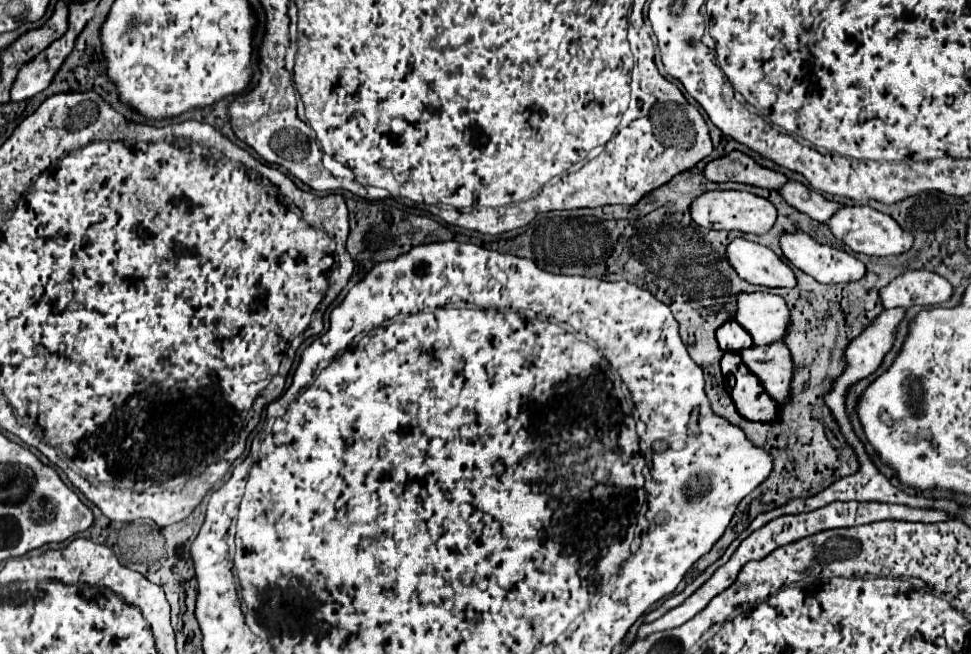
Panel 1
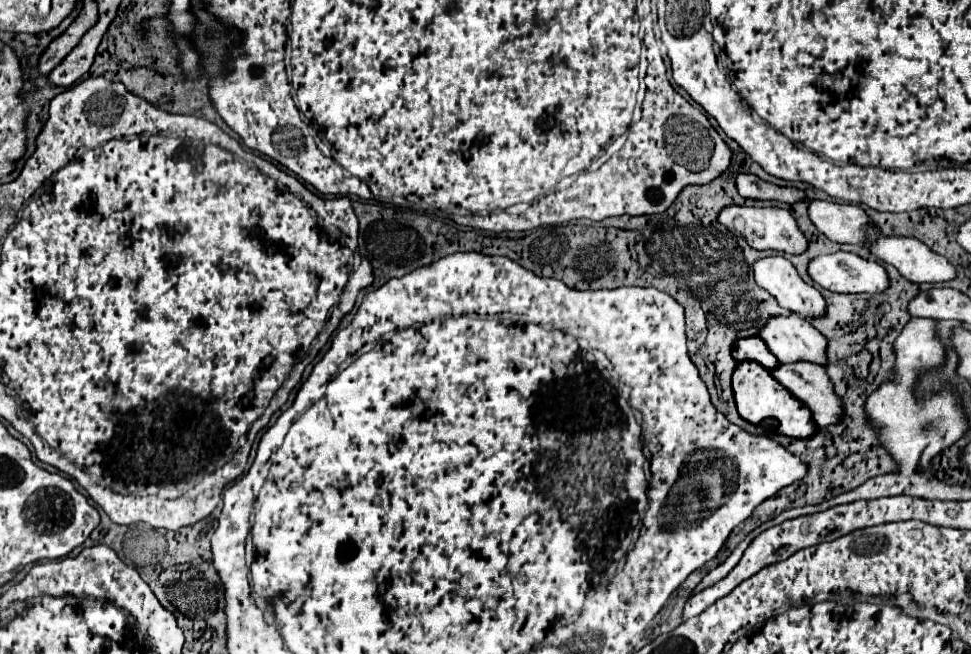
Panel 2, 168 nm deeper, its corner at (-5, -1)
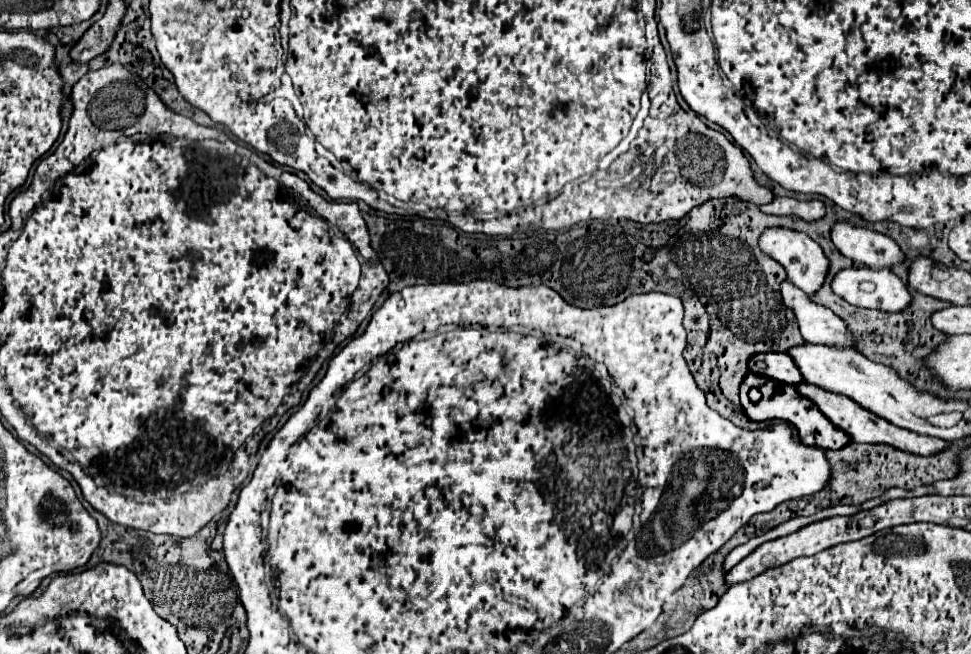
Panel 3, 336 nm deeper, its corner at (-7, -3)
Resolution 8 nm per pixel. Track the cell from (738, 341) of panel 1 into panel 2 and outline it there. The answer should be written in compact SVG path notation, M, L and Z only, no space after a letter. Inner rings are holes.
M751 336L751 338L743 338L743 340L735 342L731 354L737 362L753 360L753 362L759 362L761 366L765 366L767 370L773 370L779 364L777 358L767 350L765 342L759 336Z

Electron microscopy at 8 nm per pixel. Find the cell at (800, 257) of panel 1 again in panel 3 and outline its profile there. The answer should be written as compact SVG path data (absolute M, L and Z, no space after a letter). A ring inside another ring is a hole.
M863 266L863 268L841 270L835 276L831 288L837 296L841 296L843 300L847 300L849 304L859 306L859 308L871 308L871 310L881 310L881 312L903 312L911 304L911 294L909 294L907 286L887 268L871 270L871 268Z

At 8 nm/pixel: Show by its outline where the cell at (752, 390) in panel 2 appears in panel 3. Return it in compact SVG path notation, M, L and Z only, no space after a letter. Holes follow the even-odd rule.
M749 374L743 384L741 384L741 404L745 408L745 414L755 420L755 422L763 422L763 420L785 420L789 424L793 424L799 432L799 440L803 444L811 444L811 446L819 446L825 450L839 450L843 448L849 440L849 436L845 436L841 430L833 428L833 424L829 424L829 420L825 420L825 416L821 416L819 408L805 396L801 396L793 386L789 384L777 384L775 380L769 380L767 376L757 376L757 374Z

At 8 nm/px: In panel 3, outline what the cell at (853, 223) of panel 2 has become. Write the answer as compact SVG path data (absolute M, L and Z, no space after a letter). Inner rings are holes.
M837 222L833 226L831 240L843 256L873 270L893 268L895 264L905 262L905 254L891 238L867 228Z

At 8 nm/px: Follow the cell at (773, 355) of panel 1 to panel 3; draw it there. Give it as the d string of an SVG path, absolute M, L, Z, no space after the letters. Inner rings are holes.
M799 384L797 386L797 392L805 398L809 398L811 402L817 404L817 408L837 426L841 428L843 432L847 432L851 436L853 442L867 442L867 444L889 444L893 448L901 448L903 452L909 452L909 454L917 454L917 456L933 456L933 454L939 454L943 450L947 450L951 446L951 442L947 440L941 440L941 438L933 438L933 436L923 436L923 434L917 434L917 432L909 432L909 430L903 430L899 426L893 426L889 424L887 420L875 416L873 412L861 408L859 404L855 404L853 400L849 400L847 396L841 396L841 394L833 394L829 390L823 390L815 384Z

